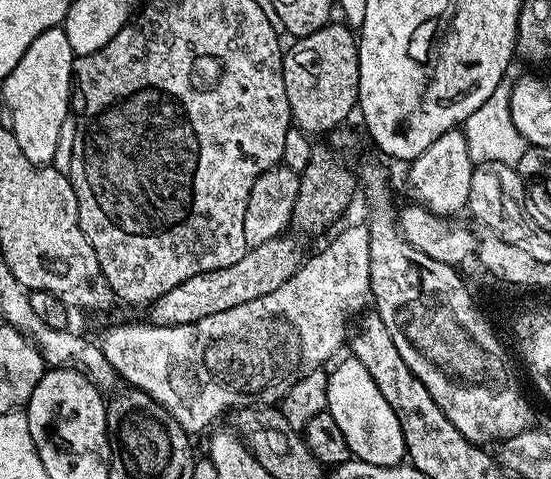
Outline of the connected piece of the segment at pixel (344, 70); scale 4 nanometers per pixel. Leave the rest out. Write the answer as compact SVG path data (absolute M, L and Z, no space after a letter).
M330 21L305 38L296 39L292 43L294 46L290 50L288 47L281 59L292 125L310 136L328 135L344 123L341 121L352 110L354 113L358 109L358 35L348 25L336 21Z

